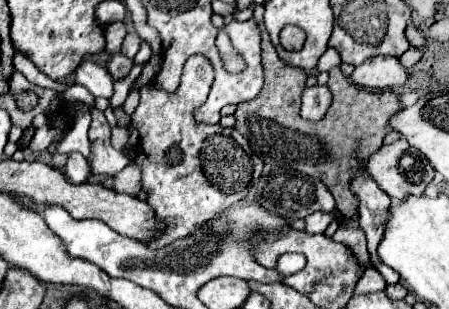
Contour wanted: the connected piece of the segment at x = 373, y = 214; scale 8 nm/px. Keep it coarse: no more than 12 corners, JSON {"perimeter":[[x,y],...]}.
{"perimeter":[[368,172],[352,184],[360,200],[360,228],[374,268],[388,284],[398,272],[378,256],[390,220],[390,198]]}

